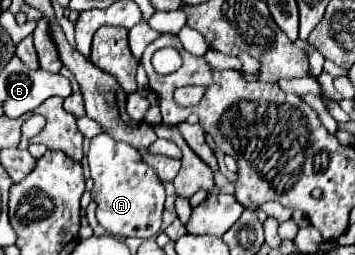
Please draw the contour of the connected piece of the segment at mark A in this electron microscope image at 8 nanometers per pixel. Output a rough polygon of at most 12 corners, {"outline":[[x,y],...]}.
{"outline":[[107,135],[87,154],[99,225],[155,235],[165,189],[137,149]]}

